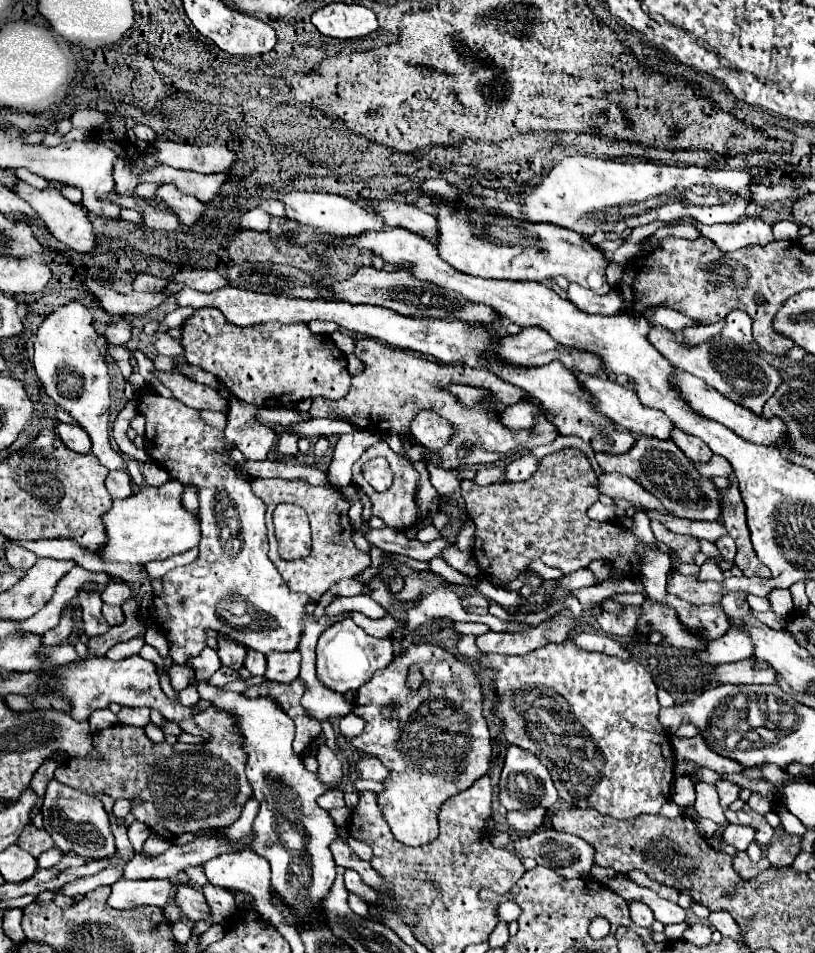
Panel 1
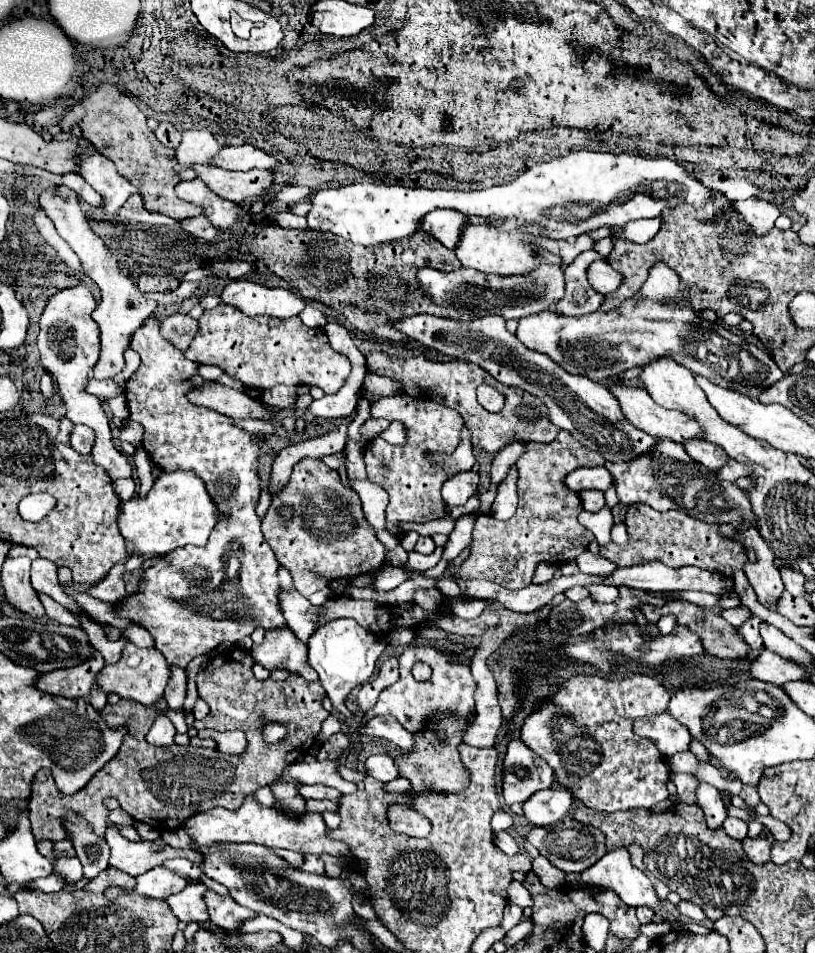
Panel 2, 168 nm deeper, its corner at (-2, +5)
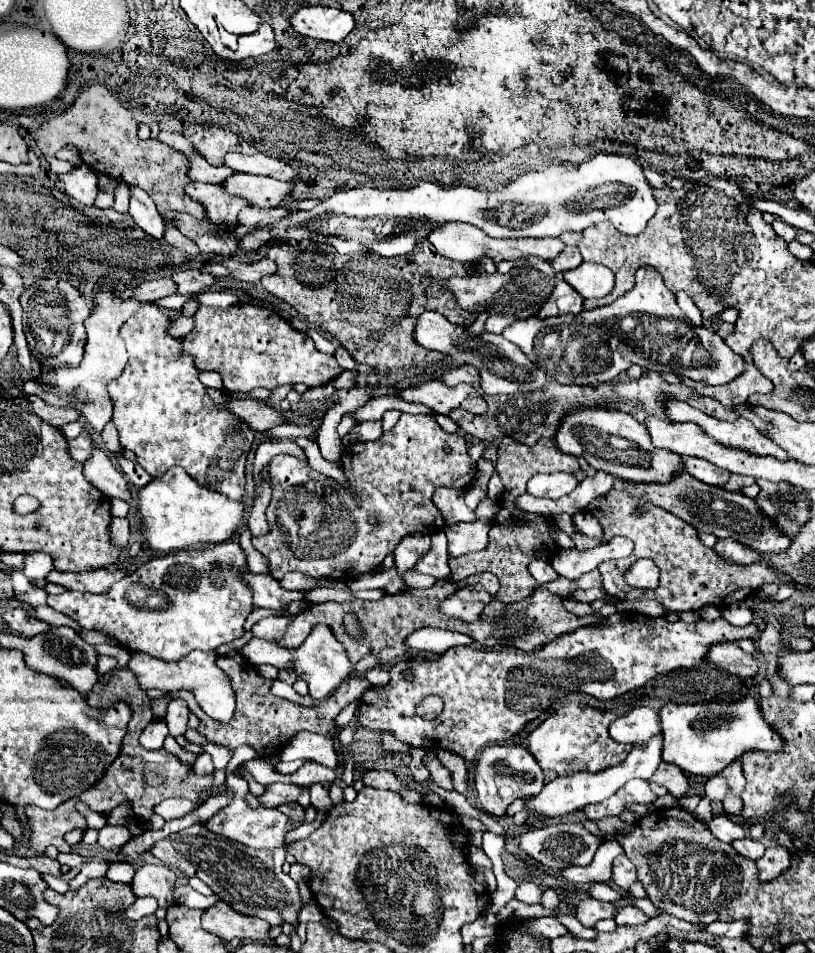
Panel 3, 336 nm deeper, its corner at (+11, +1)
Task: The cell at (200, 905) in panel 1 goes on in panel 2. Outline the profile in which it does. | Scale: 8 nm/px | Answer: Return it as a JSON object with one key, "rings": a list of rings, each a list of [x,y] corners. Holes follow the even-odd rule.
{"rings":[[[212,889],[204,893],[204,903],[208,905],[210,921],[226,931],[236,931],[242,921],[254,917],[254,913],[242,905],[236,905],[232,897],[220,897]]]}

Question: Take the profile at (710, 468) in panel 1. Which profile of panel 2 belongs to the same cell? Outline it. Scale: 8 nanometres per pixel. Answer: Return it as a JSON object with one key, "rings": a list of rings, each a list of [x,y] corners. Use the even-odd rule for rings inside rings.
{"rings":[[[728,459],[726,465],[722,469],[718,469],[718,477],[726,479],[726,481],[736,481],[738,477],[746,477],[750,473],[750,467],[748,465],[742,465],[734,459]]]}

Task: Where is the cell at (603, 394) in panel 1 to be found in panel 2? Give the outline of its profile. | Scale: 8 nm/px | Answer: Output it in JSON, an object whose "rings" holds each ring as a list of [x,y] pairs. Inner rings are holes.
{"rings":[[[608,379],[608,389],[620,401],[622,415],[632,425],[636,425],[638,429],[644,429],[648,435],[654,435],[654,437],[660,437],[660,439],[662,437],[664,439],[672,439],[676,443],[684,443],[690,437],[702,437],[702,429],[694,419],[690,419],[688,415],[684,415],[680,411],[672,411],[672,409],[664,409],[664,407],[656,405],[644,387],[634,387],[634,385],[620,383],[616,379]]]}

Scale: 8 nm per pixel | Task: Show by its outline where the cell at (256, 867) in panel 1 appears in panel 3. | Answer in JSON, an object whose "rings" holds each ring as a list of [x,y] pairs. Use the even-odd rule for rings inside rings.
{"rings":[[[111,863],[109,865],[109,871],[107,871],[107,877],[111,881],[121,881],[121,883],[131,883],[135,875],[135,869],[129,865],[129,863]]]}

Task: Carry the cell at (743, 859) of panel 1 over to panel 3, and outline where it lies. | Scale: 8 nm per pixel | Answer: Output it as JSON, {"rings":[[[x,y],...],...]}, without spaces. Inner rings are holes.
{"rings":[[[749,837],[737,839],[737,841],[733,841],[731,845],[735,847],[737,853],[741,853],[743,857],[747,857],[747,859],[751,859],[751,861],[757,861],[757,859],[763,857],[763,853],[765,853],[763,843],[761,843],[761,841],[755,841],[755,839],[749,839]]]}

